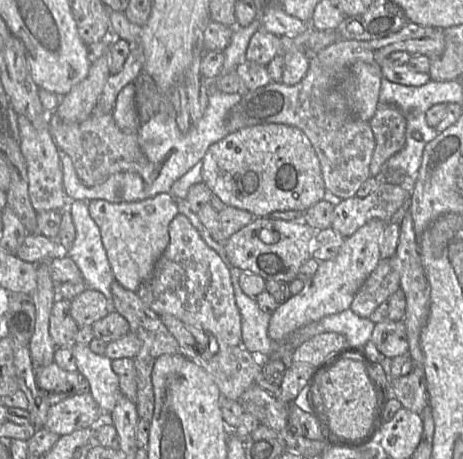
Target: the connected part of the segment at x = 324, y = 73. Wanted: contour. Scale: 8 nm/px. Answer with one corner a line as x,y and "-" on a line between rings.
409,22
398,32
379,39
338,39
317,54
309,56
308,71
299,83
289,86
282,82
271,81
255,90
244,91
241,100
227,116
226,128
229,133
232,133
244,127
265,123
283,123
295,126
308,137
317,154
326,190
342,200
354,197
361,184
371,176
370,163
375,149
375,138
370,123
361,120
354,114
354,95
353,99
347,99
342,92
342,84
351,76
352,65
359,61
380,65
394,51
406,51
411,55
425,55
429,59
438,58
444,53
446,47
443,29

